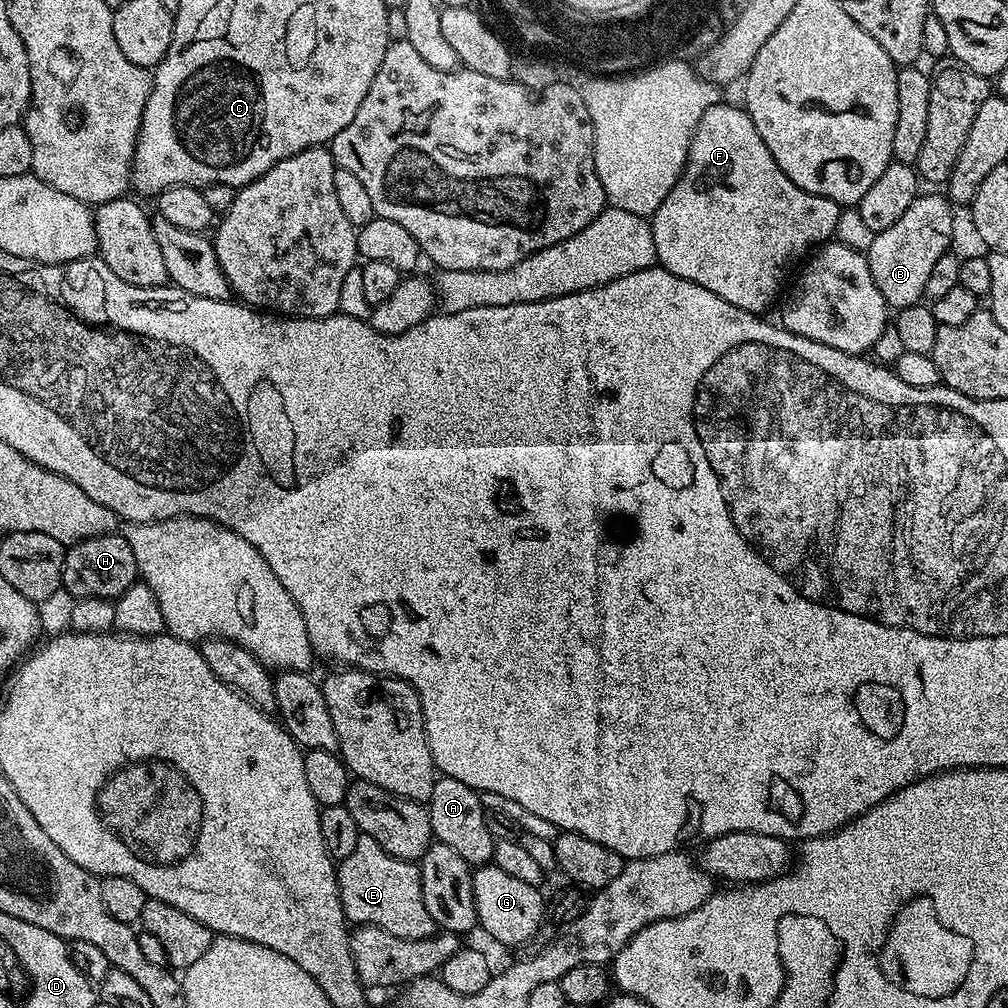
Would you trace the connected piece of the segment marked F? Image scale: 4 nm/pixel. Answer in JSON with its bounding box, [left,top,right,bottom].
[650,102,841,314]

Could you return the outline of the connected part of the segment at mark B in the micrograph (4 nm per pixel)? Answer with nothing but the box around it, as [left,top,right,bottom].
[866,195,954,310]

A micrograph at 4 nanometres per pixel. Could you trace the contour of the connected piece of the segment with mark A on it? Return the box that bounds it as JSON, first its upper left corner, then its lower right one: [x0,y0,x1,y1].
[426,775,496,866]

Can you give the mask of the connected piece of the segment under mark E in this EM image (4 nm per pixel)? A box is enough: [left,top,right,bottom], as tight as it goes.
[336,835,438,940]

